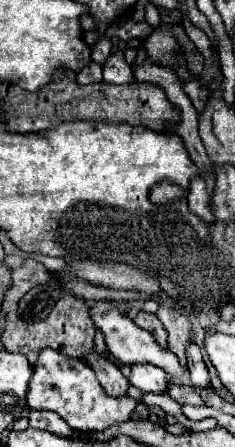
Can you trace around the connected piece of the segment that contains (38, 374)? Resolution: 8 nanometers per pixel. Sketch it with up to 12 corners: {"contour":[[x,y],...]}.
{"contour":[[44,349],[32,409],[74,431],[128,421],[138,401],[106,395],[82,359]]}

